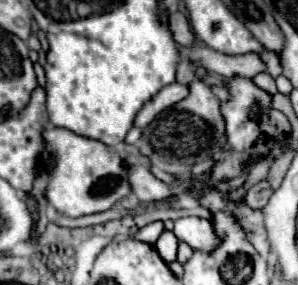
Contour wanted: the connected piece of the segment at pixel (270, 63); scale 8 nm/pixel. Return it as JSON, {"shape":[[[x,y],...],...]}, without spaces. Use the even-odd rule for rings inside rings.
{"shape":[[[260,52],[260,56],[262,56],[262,60],[266,60],[268,74],[276,78],[276,76],[280,74],[280,70],[282,70],[282,64],[280,64],[280,58],[278,58],[278,54],[274,54],[274,52]]]}

